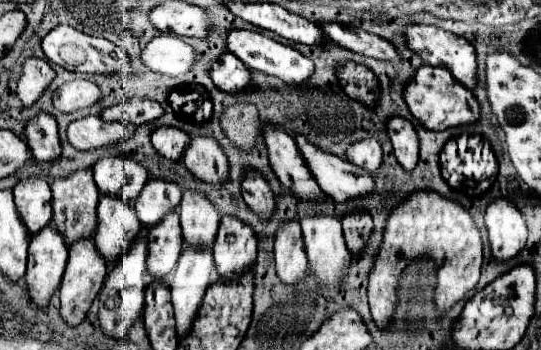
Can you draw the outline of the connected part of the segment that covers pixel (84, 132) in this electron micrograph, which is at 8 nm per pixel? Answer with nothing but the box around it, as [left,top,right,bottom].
[68,116,134,150]

